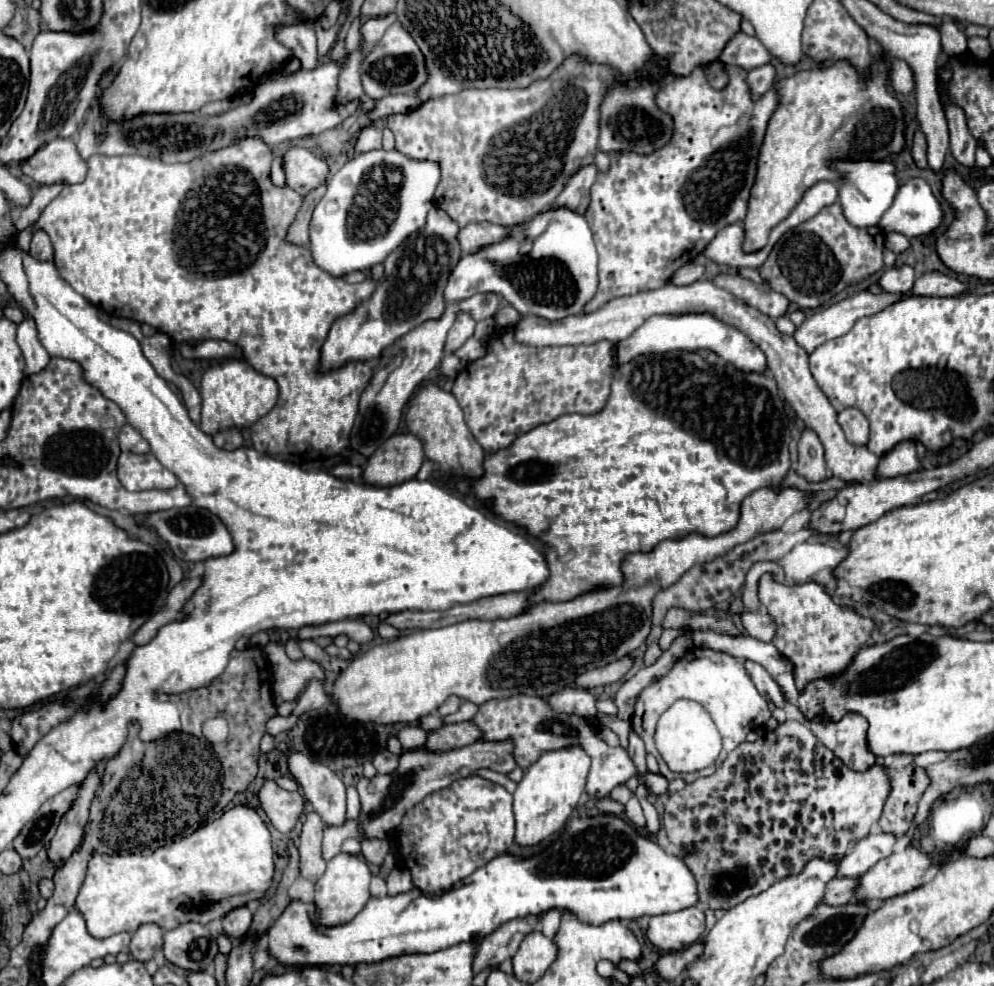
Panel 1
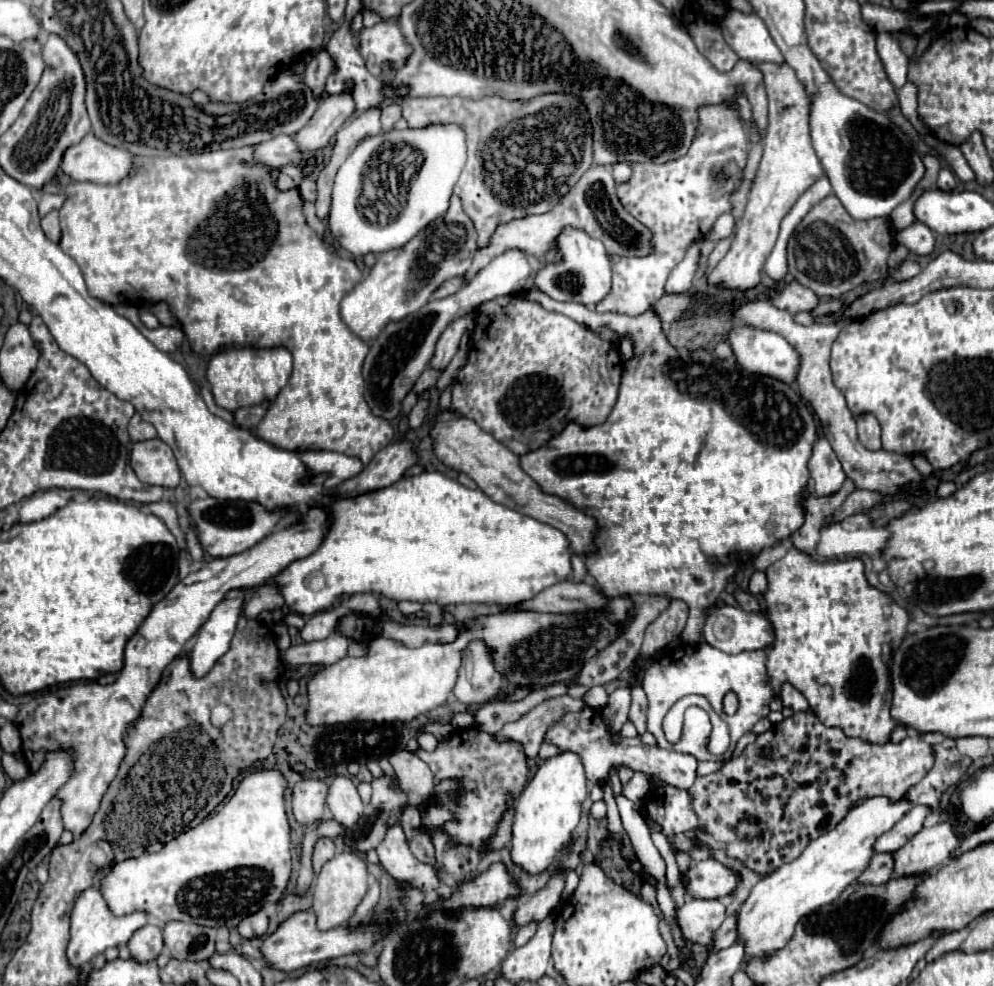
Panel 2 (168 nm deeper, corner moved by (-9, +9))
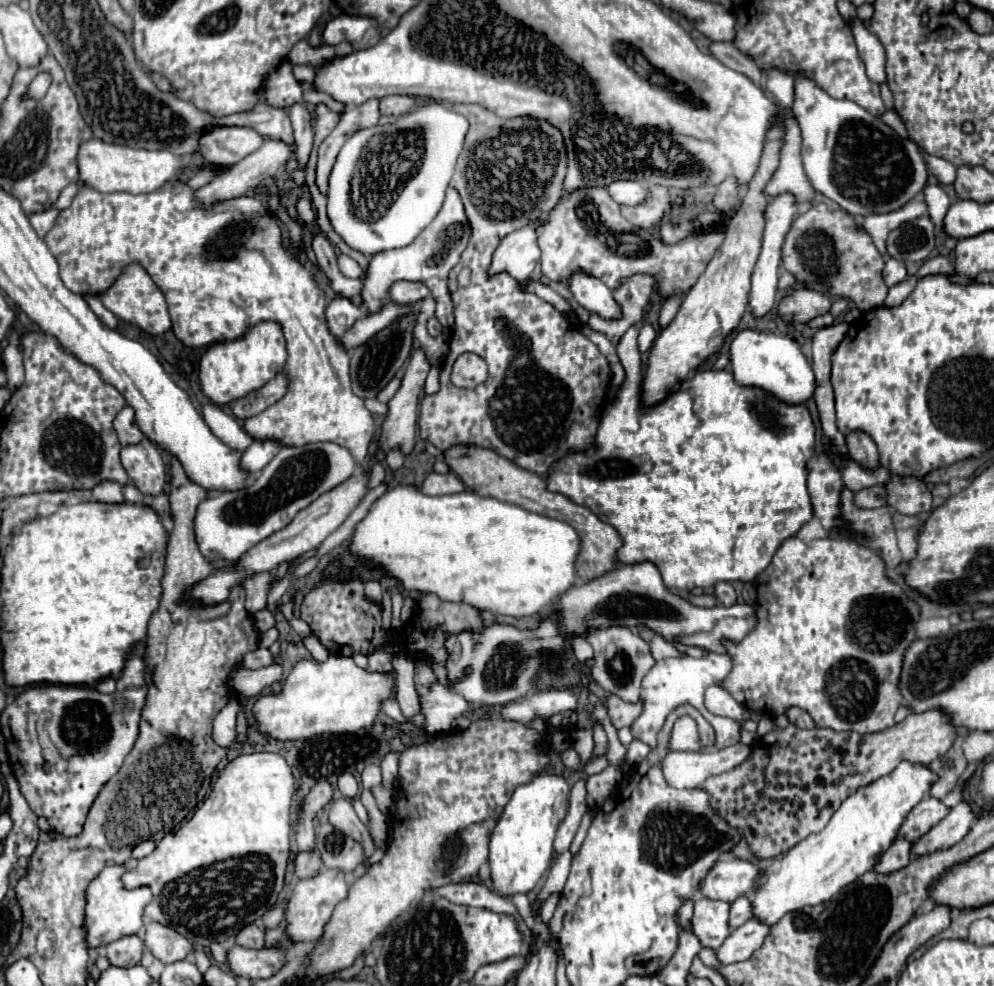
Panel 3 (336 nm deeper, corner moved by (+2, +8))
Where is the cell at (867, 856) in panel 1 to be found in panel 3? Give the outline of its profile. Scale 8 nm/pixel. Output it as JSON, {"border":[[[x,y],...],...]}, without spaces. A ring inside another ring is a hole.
{"border":[[[926,796],[920,804],[916,804],[910,810],[910,814],[906,816],[906,820],[902,822],[902,826],[898,830],[898,836],[908,842],[916,842],[934,824],[938,824],[946,814],[948,814],[948,808],[940,800]]]}

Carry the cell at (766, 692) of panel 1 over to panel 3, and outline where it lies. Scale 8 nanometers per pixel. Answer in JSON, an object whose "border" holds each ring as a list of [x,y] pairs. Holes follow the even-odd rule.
{"border":[[[788,708],[786,710],[786,716],[788,716],[788,720],[792,722],[792,724],[796,724],[798,728],[814,728],[814,722],[812,722],[812,718],[808,716],[808,712],[804,712],[802,708]]]}

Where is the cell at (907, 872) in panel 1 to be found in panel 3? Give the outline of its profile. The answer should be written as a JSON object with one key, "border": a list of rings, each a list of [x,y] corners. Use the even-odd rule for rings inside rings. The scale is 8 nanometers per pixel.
{"border":[[[960,802],[958,806],[954,806],[948,812],[946,818],[942,818],[934,828],[930,828],[930,832],[926,832],[920,840],[916,840],[912,844],[912,854],[924,856],[924,854],[932,854],[936,850],[950,848],[952,844],[960,842],[968,834],[968,828],[972,826],[974,820],[976,820],[976,816],[972,814],[970,804]]]}

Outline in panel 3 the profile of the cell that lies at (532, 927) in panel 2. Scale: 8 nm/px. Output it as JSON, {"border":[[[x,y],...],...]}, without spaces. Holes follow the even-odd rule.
{"border":[[[564,852],[560,854],[560,860],[556,860],[556,864],[552,864],[552,868],[546,872],[546,880],[542,882],[540,886],[540,892],[536,894],[536,902],[546,902],[550,894],[560,894],[564,884],[566,884],[566,878],[568,878],[568,872],[570,872],[570,860],[572,860],[572,854],[570,852]]]}

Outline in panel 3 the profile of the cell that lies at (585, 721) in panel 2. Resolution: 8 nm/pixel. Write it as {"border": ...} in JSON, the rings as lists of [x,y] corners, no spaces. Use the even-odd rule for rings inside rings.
{"border":[[[734,744],[710,752],[670,752],[662,760],[662,772],[674,788],[696,788],[708,776],[726,772],[750,756],[750,746]]]}

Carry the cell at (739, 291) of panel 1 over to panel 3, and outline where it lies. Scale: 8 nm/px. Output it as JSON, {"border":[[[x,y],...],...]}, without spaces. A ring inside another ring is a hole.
{"border":[[[800,288],[792,294],[786,294],[778,304],[778,316],[786,322],[802,322],[806,324],[818,314],[824,314],[830,310],[832,300],[816,290]]]}

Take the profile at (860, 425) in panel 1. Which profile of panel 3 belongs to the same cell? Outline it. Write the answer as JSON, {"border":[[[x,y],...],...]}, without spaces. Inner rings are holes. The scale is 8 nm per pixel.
{"border":[[[854,430],[846,436],[846,446],[848,446],[848,454],[852,460],[856,460],[860,466],[864,468],[876,468],[878,462],[878,450],[874,440],[862,432],[862,430]]]}

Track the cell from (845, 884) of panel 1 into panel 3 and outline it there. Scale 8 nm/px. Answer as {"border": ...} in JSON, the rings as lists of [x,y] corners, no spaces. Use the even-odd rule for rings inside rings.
{"border":[[[896,838],[890,844],[890,848],[874,864],[874,872],[892,874],[892,872],[908,866],[908,862],[910,862],[910,842],[906,842],[904,838]]]}

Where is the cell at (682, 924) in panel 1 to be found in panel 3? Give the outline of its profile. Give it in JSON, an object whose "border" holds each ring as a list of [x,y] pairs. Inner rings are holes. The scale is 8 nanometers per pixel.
{"border":[[[698,898],[694,902],[694,916],[690,920],[692,934],[700,940],[704,948],[718,948],[730,934],[728,928],[728,902],[716,902],[708,898]]]}

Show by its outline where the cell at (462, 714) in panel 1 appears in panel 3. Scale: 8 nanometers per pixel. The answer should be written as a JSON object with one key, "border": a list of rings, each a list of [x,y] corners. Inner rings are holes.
{"border":[[[610,626],[610,628],[586,628],[586,640],[594,648],[594,670],[592,678],[610,694],[622,698],[624,702],[638,702],[640,698],[640,682],[646,672],[652,668],[654,658],[650,656],[648,642],[644,642],[636,632],[626,626]]]}

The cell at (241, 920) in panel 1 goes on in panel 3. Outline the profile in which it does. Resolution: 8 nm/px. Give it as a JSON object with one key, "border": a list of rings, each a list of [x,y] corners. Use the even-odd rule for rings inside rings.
{"border":[[[248,924],[236,934],[234,940],[236,940],[236,944],[240,944],[244,948],[262,948],[264,946],[264,930],[258,928],[256,924]]]}

